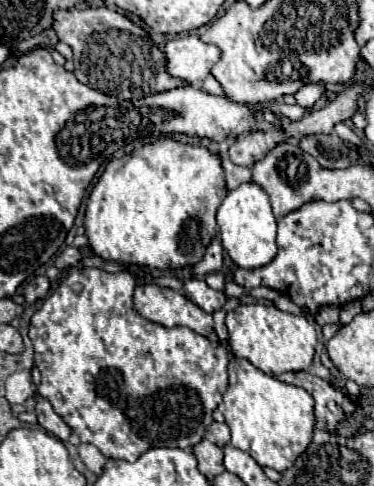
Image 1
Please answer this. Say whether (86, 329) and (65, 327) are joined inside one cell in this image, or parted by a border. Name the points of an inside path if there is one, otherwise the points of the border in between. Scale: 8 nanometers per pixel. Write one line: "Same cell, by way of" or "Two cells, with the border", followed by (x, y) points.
Same cell, by way of (74, 319)

